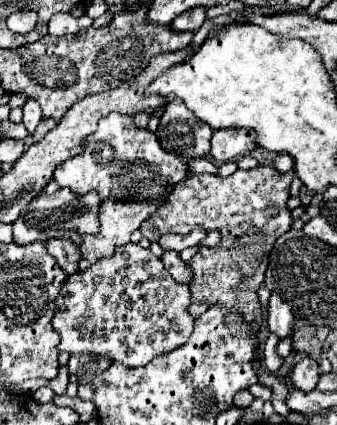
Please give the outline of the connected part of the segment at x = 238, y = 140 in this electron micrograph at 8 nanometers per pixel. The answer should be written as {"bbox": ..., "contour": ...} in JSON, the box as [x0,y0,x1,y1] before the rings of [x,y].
{"bbox":[210,130,256,164],"contour":[[[218,130],[212,136],[210,156],[218,164],[236,160],[236,156],[246,156],[256,150],[254,138],[256,136],[250,130]]]}

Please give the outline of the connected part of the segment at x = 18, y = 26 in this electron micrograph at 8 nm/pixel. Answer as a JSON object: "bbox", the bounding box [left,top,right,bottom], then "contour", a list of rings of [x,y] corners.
{"bbox":[6,10,36,32],"contour":[[[28,10],[28,12],[15,12],[6,18],[6,25],[12,32],[30,32],[36,26],[36,12]]]}

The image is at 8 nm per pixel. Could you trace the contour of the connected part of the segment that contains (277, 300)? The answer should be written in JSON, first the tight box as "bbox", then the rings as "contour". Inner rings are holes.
{"bbox":[268,294,292,338],"contour":[[[272,294],[268,300],[268,326],[280,338],[286,338],[292,330],[292,308],[278,294]]]}

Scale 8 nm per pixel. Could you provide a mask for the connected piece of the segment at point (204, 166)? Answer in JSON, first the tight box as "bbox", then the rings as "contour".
{"bbox":[186,158,218,174],"contour":[[[192,158],[192,160],[188,160],[188,164],[186,164],[186,172],[188,172],[188,174],[202,174],[202,172],[216,174],[218,168],[216,168],[208,158]]]}

